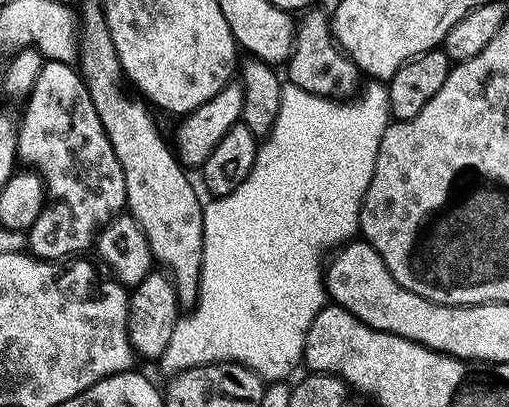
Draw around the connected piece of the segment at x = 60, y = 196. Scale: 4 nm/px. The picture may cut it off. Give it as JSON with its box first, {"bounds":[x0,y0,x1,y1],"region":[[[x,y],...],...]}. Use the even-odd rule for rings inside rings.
{"bounds":[16,61,126,261],"region":[[[45,61],[32,91],[26,96],[24,116],[21,114],[16,129],[16,154],[21,164],[27,165],[44,181],[44,208],[38,213],[38,221],[28,228],[27,250],[37,259],[64,261],[67,255],[76,255],[93,246],[96,236],[110,220],[125,210],[126,177],[114,149],[98,121],[98,109],[90,101],[83,78],[73,64]]]}

